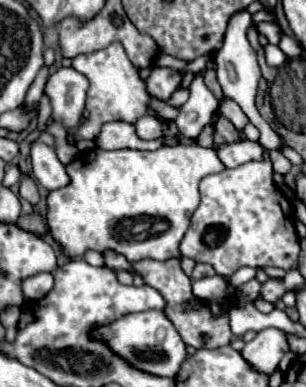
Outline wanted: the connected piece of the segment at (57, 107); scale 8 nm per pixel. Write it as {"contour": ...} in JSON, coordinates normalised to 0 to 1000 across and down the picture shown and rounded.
{"contour":[[[232,176],[180,181],[147,222],[147,243],[167,264],[173,315],[199,315],[219,336],[245,336],[278,284],[291,212],[271,191]]]}

